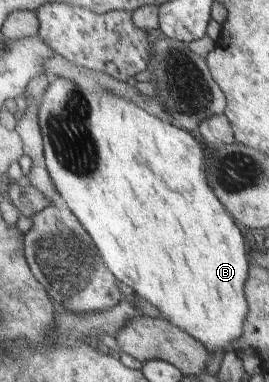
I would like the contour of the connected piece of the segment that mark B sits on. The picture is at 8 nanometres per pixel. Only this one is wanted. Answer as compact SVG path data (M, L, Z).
M57 78L55 82L50 80L50 85L39 102L38 123L44 140L44 165L50 171L62 203L67 205L82 222L95 242L100 256L107 258L106 262L110 269L124 282L126 289L157 306L158 310L161 308L159 311L167 314L165 316L167 320L199 339L212 354L212 358L213 352L217 350L224 350L225 353L233 350L234 342L244 334L246 316L249 314L249 302L246 297L246 282L249 278L247 246L245 246L243 231L235 224L234 216L211 188L206 173L206 158L211 154L211 150L201 144L198 133L164 121L161 117L157 118L150 112L145 112L141 106L115 96L111 92L107 94L85 92L77 84L65 78Z

